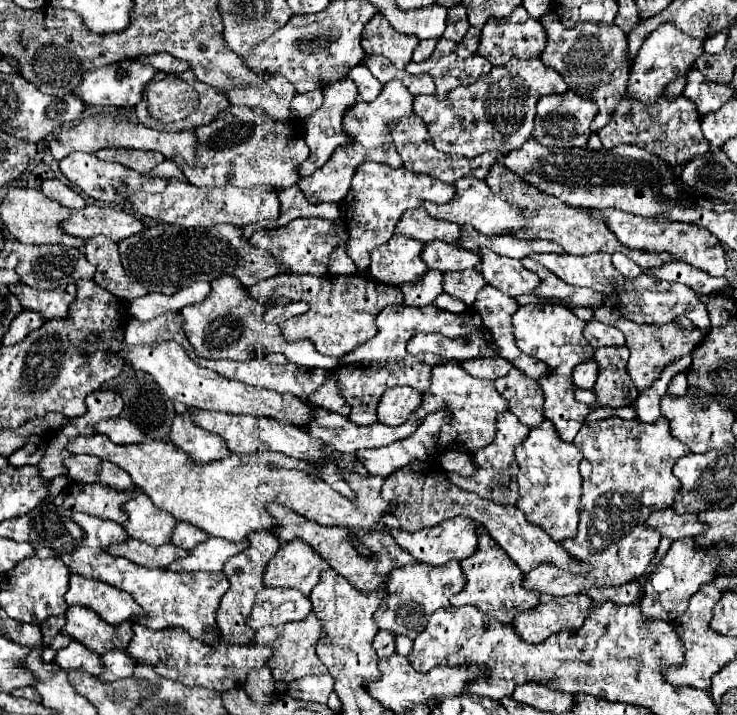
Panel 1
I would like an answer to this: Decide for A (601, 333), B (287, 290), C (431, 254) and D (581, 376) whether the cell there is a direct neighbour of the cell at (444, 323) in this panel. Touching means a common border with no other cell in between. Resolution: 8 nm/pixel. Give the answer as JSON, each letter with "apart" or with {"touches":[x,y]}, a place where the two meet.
{"A":"apart","B":{"touches":[376,327]},"C":"apart","D":"apart"}

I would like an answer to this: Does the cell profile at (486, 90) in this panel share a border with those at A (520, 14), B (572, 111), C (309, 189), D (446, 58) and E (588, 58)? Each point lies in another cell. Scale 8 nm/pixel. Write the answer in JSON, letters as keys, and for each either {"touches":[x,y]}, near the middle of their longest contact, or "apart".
{"A":{"touches":[516,57]},"B":{"touches":[536,106]},"C":{"touches":[412,105]},"D":{"touches":[462,85]},"E":{"touches":[555,70]}}

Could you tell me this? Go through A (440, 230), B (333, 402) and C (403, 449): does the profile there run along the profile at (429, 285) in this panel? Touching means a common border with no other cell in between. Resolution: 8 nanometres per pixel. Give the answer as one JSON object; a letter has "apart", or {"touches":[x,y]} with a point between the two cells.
{"A":"apart","B":"apart","C":"apart"}

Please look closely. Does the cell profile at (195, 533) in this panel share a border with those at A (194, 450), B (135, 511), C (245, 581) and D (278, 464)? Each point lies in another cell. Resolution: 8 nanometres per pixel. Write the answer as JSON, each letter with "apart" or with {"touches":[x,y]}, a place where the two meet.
{"A":"apart","B":{"touches":[173,531]},"C":"apart","D":{"touches":[195,525]}}

